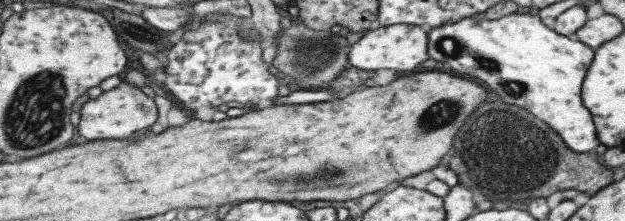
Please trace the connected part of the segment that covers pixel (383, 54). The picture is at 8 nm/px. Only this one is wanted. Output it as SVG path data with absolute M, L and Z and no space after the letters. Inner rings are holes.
M392 24L376 26L363 34L348 50L347 60L350 67L359 70L395 70L403 72L413 71L417 64L425 62L427 54L427 34L417 25Z

